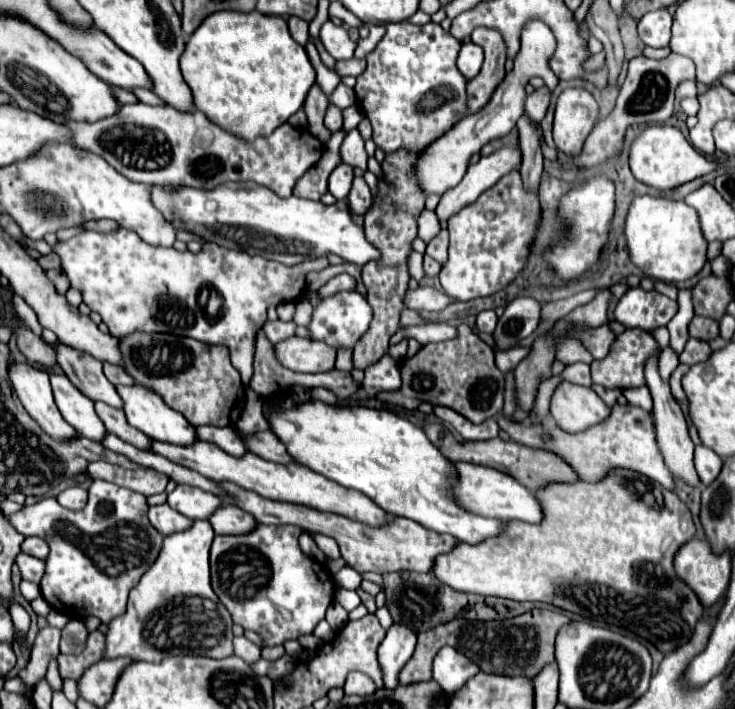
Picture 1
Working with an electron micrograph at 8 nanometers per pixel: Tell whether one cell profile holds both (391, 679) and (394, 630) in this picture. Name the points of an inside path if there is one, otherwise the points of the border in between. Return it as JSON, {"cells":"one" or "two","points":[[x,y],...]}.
{"cells":"one","points":[[389,655]]}

